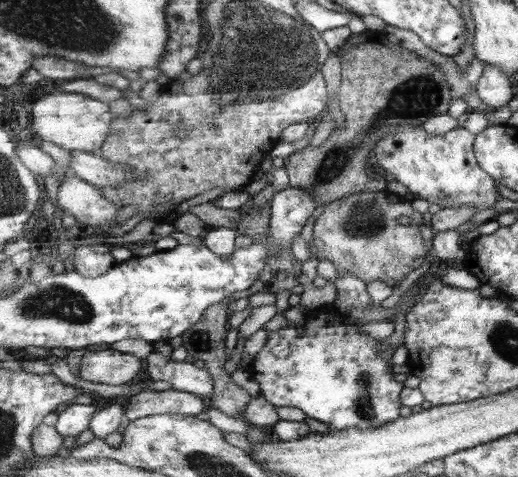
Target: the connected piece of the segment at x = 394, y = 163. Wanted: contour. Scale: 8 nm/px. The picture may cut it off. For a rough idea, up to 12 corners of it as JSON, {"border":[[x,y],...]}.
{"border":[[399,125],[378,166],[439,207],[491,211],[501,194],[464,126]]}

